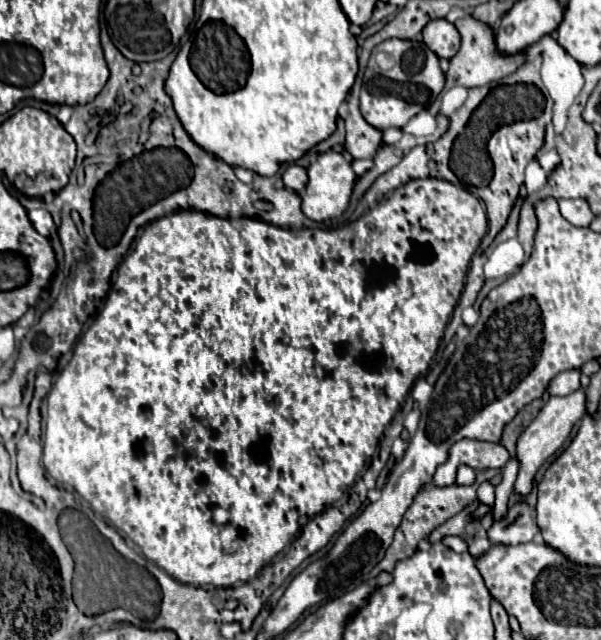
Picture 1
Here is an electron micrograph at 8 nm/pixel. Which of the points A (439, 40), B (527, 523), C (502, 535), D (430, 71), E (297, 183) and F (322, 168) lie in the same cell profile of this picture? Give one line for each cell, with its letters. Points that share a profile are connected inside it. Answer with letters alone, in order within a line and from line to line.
A
B C
D
E
F

